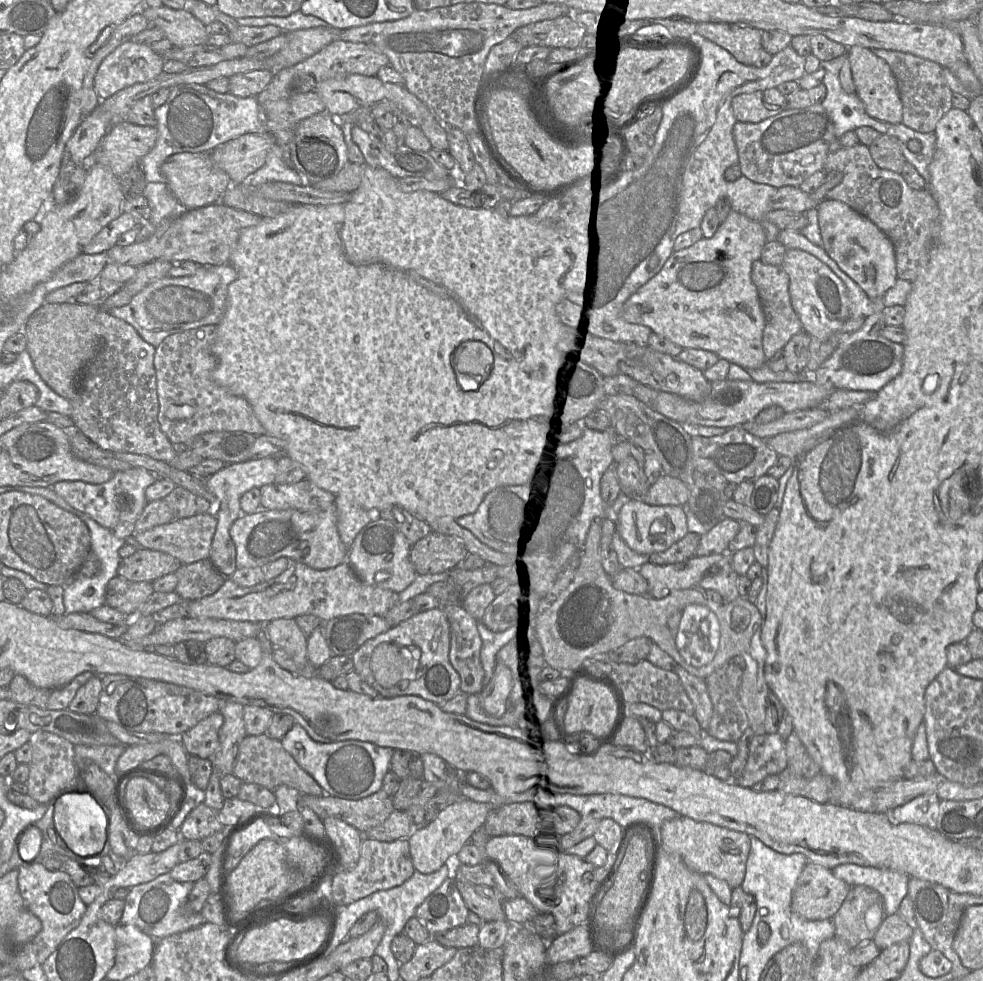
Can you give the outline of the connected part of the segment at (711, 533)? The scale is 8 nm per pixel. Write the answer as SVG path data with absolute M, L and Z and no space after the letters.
M726 517L701 536L696 555L708 556L729 553L729 543L736 537L739 530L740 523Z

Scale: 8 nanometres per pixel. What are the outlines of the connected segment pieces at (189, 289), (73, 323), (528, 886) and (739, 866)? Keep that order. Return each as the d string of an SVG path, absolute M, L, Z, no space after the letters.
M230 264L201 265L195 274L191 276L167 276L148 284L140 292L132 296L131 301L127 305L111 309L108 312L112 316L130 324L143 340L157 347L166 337L172 334L204 325L217 325L225 313L228 286L236 278L237 271Z
M45 302L28 319L24 331L27 351L42 380L68 401L75 396L78 377L101 346L101 327L96 321L102 303Z
M519 835L490 837L485 852L487 857L496 862L515 884L521 896L528 899L535 908L541 908L554 917L557 922L557 933L565 933L585 923L588 901L598 882L593 878L595 868L589 866L584 857L578 857L565 849L545 849L538 840Z
M680 816L663 822L660 837L662 847L679 855L690 870L723 880L731 889L740 887L743 883L751 849L748 834Z

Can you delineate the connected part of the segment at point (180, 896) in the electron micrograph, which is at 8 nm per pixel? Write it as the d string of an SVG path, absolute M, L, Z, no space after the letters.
M170 873L162 874L150 882L130 888L120 920L122 925L133 925L154 940L181 933L206 921L202 913L186 913L185 903L194 883L177 882Z

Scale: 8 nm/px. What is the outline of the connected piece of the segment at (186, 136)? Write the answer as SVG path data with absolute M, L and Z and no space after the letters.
M181 84L170 88L167 101L156 108L154 114L158 138L154 147L140 160L147 182L166 183L161 165L173 154L212 152L243 134L268 132L256 97L240 98L229 92L220 94L203 84Z

